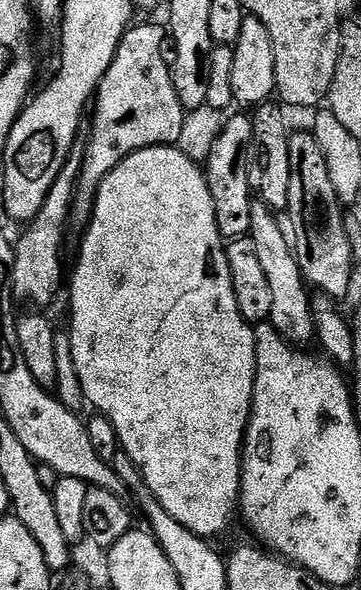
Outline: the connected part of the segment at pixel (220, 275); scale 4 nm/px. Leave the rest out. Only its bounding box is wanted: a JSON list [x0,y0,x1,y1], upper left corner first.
[67,145,257,540]

